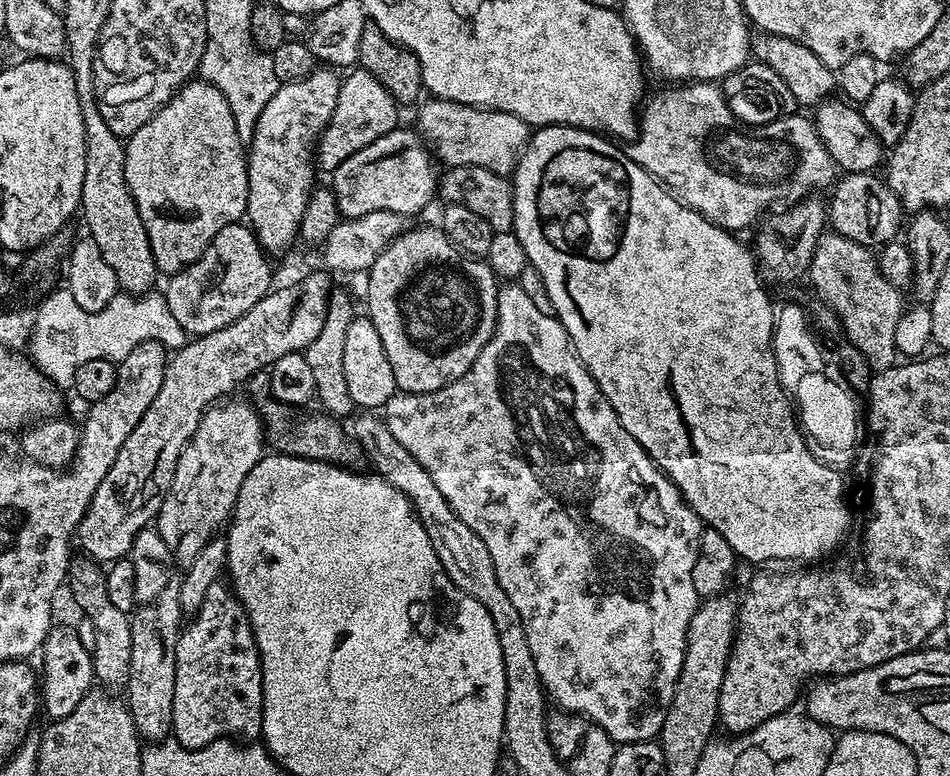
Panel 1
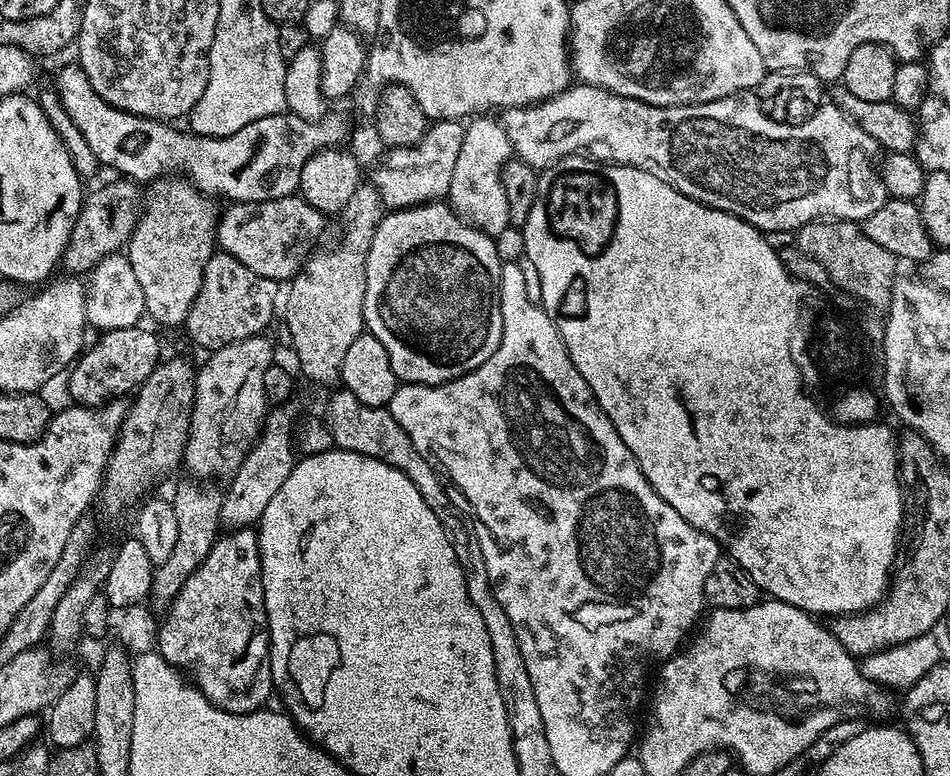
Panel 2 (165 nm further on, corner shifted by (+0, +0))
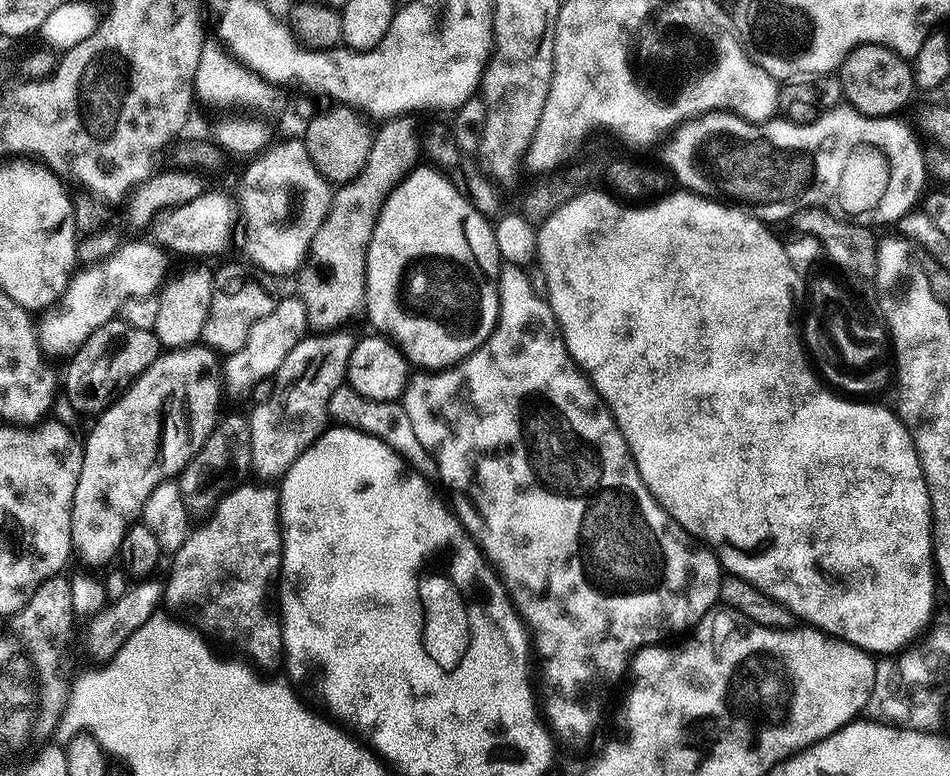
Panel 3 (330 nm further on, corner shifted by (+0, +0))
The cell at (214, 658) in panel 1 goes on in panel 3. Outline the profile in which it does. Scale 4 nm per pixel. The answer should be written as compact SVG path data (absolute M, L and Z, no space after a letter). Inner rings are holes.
M260 482L238 484L216 503L205 520L208 521L201 528L193 527L189 531L186 542L182 542L180 549L171 557L172 569L168 572L168 580L163 581L162 600L165 605L168 603L167 611L172 614L184 611L189 616L187 619L209 637L221 636L237 644L257 669L265 670L279 665L284 651L280 618L274 607L284 549L284 543L280 540L279 491Z

